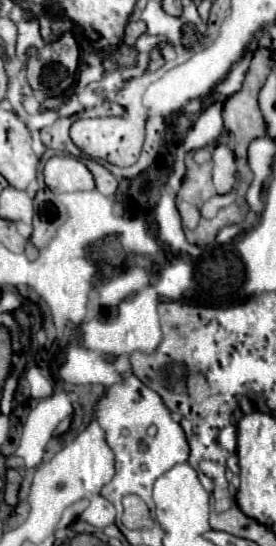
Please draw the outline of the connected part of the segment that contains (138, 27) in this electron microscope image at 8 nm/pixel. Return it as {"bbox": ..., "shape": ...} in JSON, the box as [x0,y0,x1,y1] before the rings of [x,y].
{"bbox":[123,20,145,46],"shape":[[[141,20],[129,22],[127,28],[125,28],[125,38],[123,38],[123,42],[125,42],[127,46],[135,46],[135,40],[137,40],[143,32],[145,32],[145,22],[141,22]]]}

